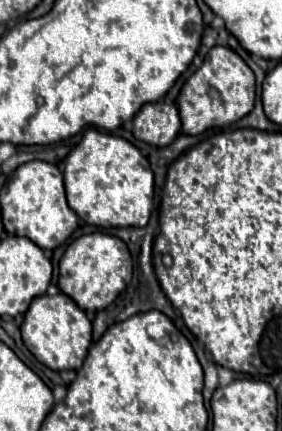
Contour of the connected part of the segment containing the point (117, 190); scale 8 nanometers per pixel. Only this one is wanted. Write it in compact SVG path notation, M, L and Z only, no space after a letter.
M90 128L82 142L68 154L64 164L64 186L68 206L88 224L114 226L146 226L152 212L154 174L148 160L124 138Z

